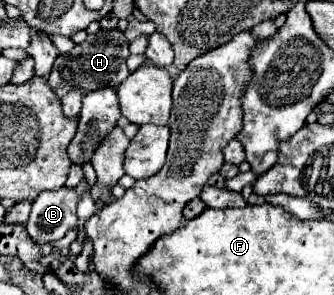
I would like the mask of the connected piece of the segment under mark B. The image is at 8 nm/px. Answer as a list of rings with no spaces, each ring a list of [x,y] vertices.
[[[86,180],[76,188],[60,188],[56,192],[40,192],[32,202],[26,230],[34,244],[48,244],[62,238],[70,228],[76,226],[76,204],[78,196],[86,190]]]

